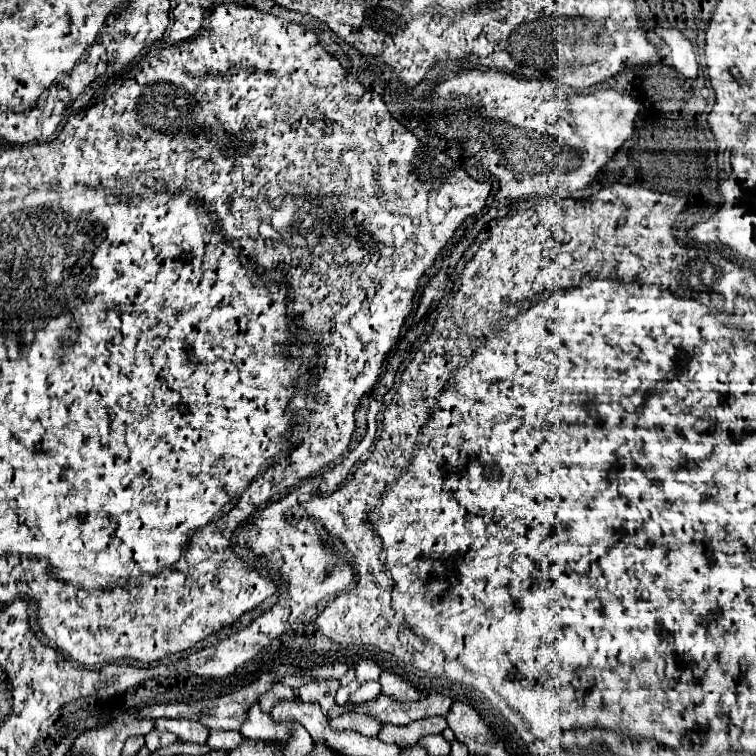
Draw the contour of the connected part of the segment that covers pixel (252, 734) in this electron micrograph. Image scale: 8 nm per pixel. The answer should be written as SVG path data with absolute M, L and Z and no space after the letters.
M255 702L255 706L249 710L247 720L243 722L243 726L239 728L239 732L245 738L271 738L271 740L285 740L291 735L293 722L287 724L275 724L259 706L259 702Z

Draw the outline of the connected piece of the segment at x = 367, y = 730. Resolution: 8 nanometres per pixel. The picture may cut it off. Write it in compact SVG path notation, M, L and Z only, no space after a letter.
M341 714L331 720L331 726L335 730L355 730L363 736L377 736L383 728L383 722L369 714Z

